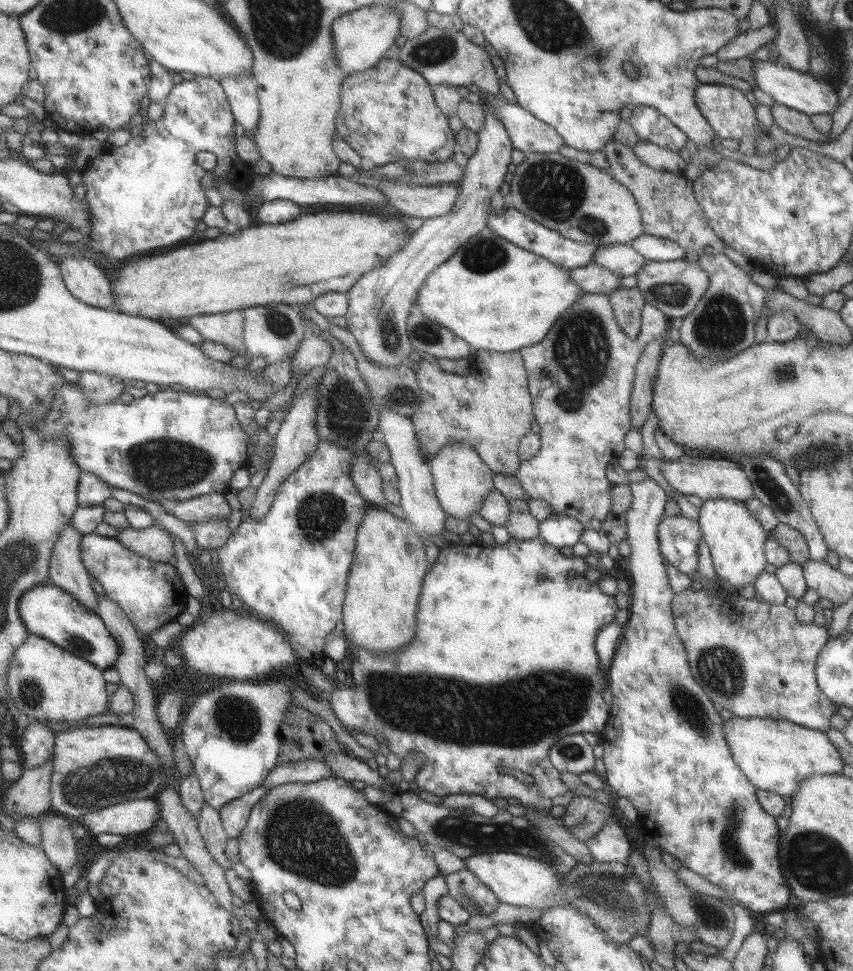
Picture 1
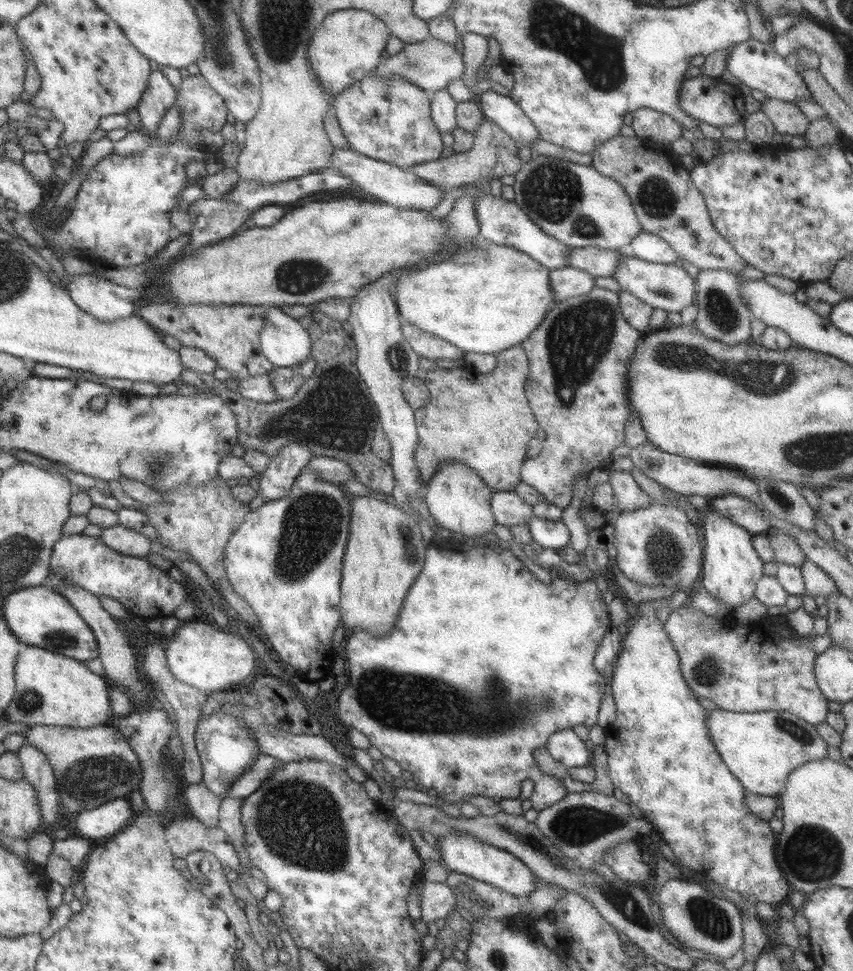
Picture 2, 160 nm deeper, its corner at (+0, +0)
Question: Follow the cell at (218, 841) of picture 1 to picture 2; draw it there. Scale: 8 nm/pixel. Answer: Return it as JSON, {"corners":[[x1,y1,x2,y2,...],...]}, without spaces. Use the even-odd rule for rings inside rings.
{"corners":[[203,782,183,786,184,805,189,808,189,814,199,819,199,822,214,827,218,823,218,808,220,798,207,791]]}

